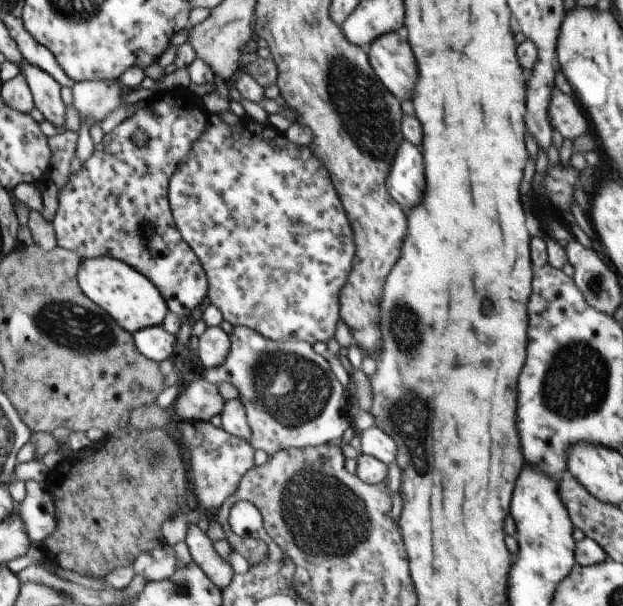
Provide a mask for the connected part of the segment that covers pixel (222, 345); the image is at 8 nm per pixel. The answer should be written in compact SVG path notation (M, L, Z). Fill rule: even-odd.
M209 327L198 337L200 365L205 369L219 367L231 351L230 337L221 327Z

